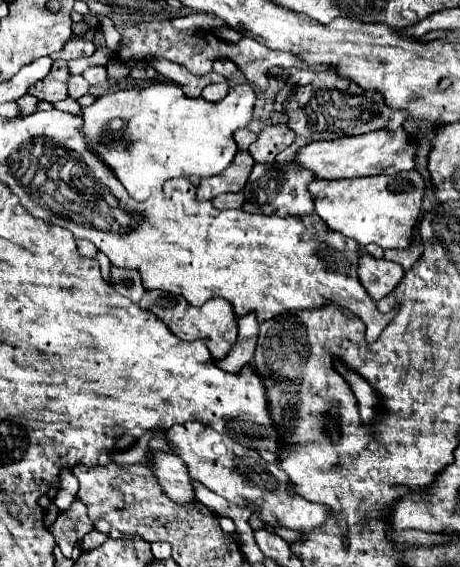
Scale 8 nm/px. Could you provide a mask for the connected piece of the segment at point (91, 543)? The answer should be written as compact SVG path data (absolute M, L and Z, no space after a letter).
M92 530L92 532L88 532L86 538L82 540L82 548L84 548L84 550L92 550L92 548L104 544L104 540L108 540L108 534L102 534L102 532L98 532L98 530Z

